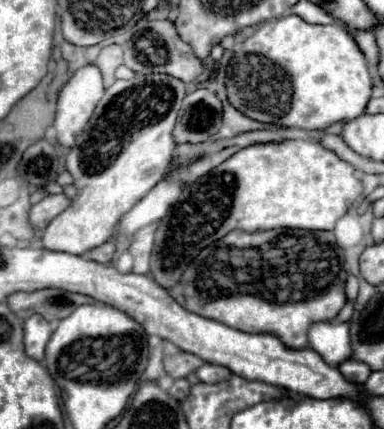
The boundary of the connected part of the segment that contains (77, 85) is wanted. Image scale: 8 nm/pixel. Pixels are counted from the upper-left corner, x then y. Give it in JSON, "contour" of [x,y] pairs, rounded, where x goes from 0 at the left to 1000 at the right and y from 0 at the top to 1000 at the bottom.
{"contour":[[[221,152],[195,166],[185,189],[159,207],[148,235],[143,305],[154,338],[195,338],[195,324],[237,277],[247,245],[263,235],[268,212],[263,166],[247,152]]]}

